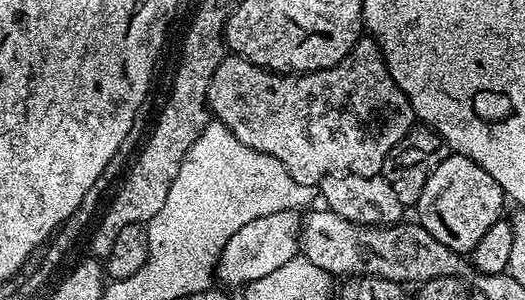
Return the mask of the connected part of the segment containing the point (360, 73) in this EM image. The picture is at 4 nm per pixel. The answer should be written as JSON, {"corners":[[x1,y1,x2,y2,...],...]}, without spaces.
{"corners":[[363,37,356,43,355,48,341,61,337,61,337,65,333,65,324,71,308,71,306,73,280,73,278,71,268,71,266,67,258,67,250,63,248,59,243,59,239,55,228,54,221,61,221,65,217,65,217,69,213,73,213,77,209,81,209,93,207,94,207,105,210,114,214,116,220,123,224,123,231,130,233,137,237,137,237,141,241,141,245,145,249,145,249,149,265,153,269,157,277,157,277,161,281,161,281,165,285,165,285,169,289,169,289,176,301,185,318,185,322,183,326,175,360,175,361,177,369,177,382,172,385,165,385,157,389,157,391,150,397,145,397,141,401,141,410,133,413,124,416,122,413,109,409,105,409,101,405,97,405,93,401,93,399,86,393,81,393,77,389,73,389,69,383,60,383,54,378,43,374,38]]}

